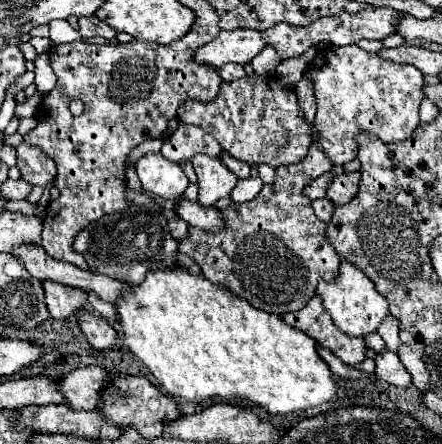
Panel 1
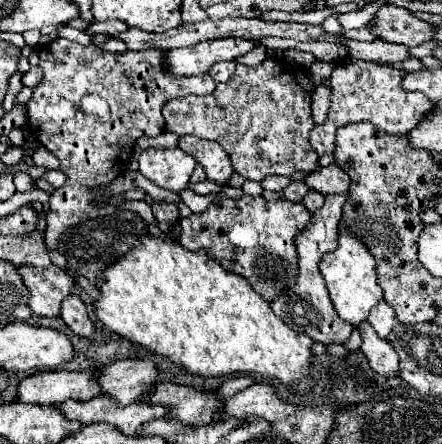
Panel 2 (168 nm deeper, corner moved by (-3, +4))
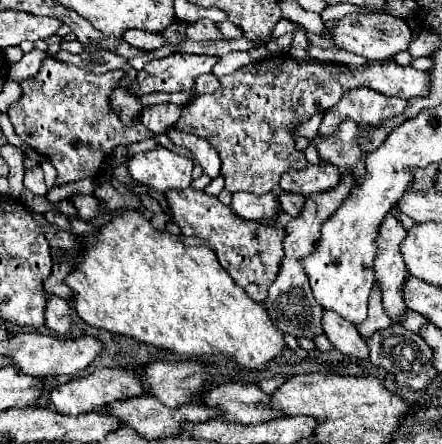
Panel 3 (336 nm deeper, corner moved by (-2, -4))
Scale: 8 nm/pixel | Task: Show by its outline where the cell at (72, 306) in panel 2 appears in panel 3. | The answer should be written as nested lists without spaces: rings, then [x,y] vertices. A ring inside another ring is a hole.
[[[47,296],[45,302],[45,326],[49,326],[57,334],[67,334],[71,328],[71,318],[69,318],[69,302],[59,298],[59,296]]]

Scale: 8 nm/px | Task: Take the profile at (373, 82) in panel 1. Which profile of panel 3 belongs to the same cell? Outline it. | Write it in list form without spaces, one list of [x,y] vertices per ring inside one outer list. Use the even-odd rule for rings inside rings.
[[[349,90],[343,94],[343,98],[325,112],[323,122],[319,126],[319,136],[329,136],[337,130],[343,118],[351,118],[357,124],[369,124],[377,126],[387,118],[403,114],[407,102],[401,98],[389,98],[381,96],[373,90]]]

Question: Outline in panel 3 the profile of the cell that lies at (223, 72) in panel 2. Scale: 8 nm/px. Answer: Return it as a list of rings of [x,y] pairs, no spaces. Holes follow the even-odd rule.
[[[211,72],[209,74],[203,74],[203,76],[197,76],[197,80],[195,80],[195,92],[197,94],[215,92],[217,90],[217,84],[219,84],[219,80]]]

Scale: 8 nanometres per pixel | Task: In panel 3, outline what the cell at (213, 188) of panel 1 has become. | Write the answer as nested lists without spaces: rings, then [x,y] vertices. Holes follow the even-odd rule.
[[[169,128],[165,134],[167,134],[175,144],[189,148],[189,150],[195,154],[197,162],[203,166],[203,172],[205,172],[209,178],[217,178],[217,176],[219,176],[219,168],[221,168],[219,156],[217,156],[217,152],[213,150],[213,146],[211,146],[205,138],[199,138],[199,136],[195,136],[195,134],[185,134],[185,132],[179,132],[179,130],[175,130],[175,128]]]

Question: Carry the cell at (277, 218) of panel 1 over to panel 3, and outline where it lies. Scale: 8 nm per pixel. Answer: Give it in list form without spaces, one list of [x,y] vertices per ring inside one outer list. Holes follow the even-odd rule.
[[[191,186],[185,190],[169,190],[165,192],[165,198],[173,214],[173,220],[183,230],[183,234],[207,240],[215,250],[219,264],[229,272],[235,284],[239,284],[253,300],[265,300],[267,290],[277,278],[281,266],[281,240],[285,238],[285,230],[281,226],[265,226],[261,222],[241,220],[239,216],[233,216],[231,208],[221,204],[215,196],[193,190]]]

